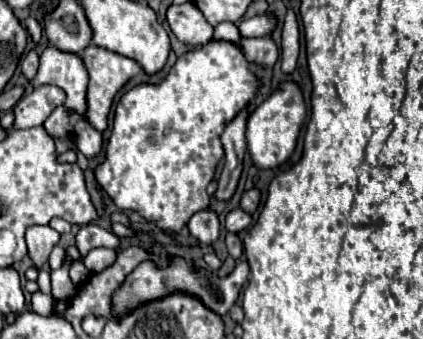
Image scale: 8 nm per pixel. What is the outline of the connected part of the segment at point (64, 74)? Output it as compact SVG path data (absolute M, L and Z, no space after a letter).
M48 46L40 56L40 68L32 86L54 84L66 92L66 108L76 110L78 114L86 114L86 84L88 72L82 58L74 52L58 50L56 46Z

